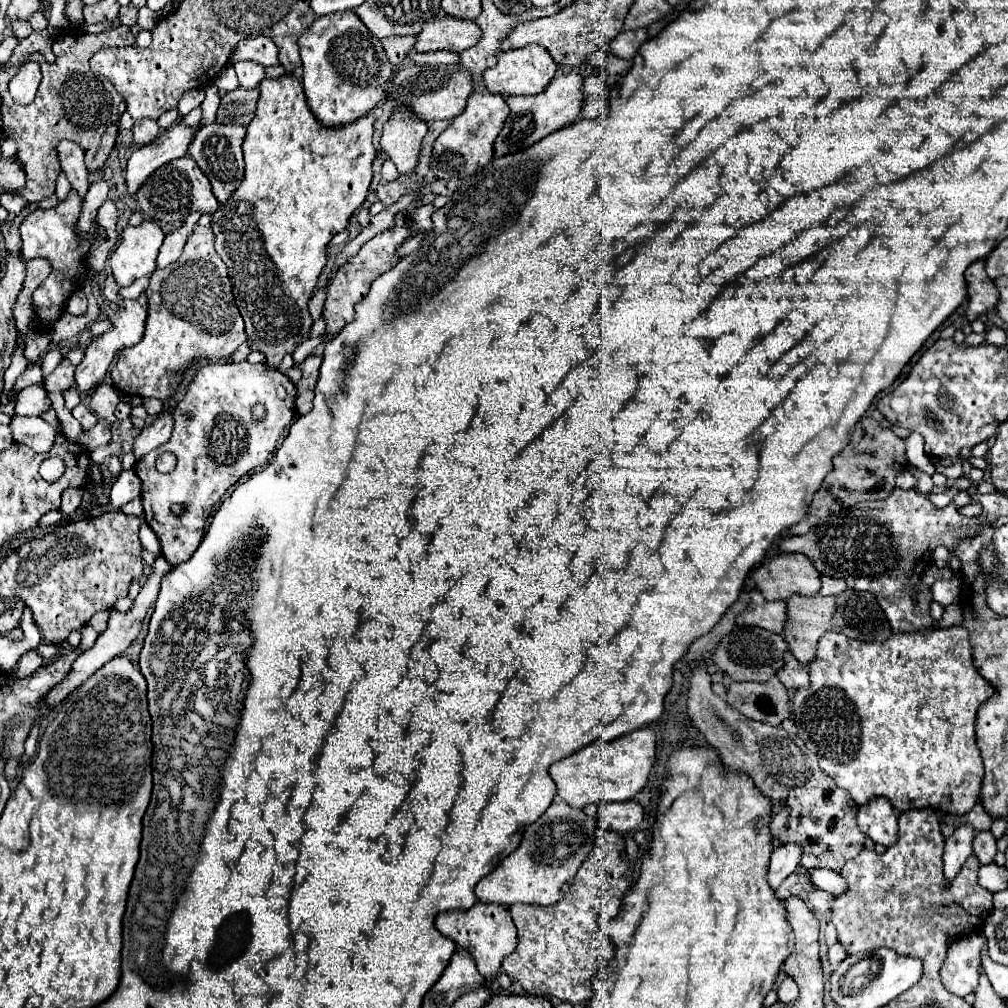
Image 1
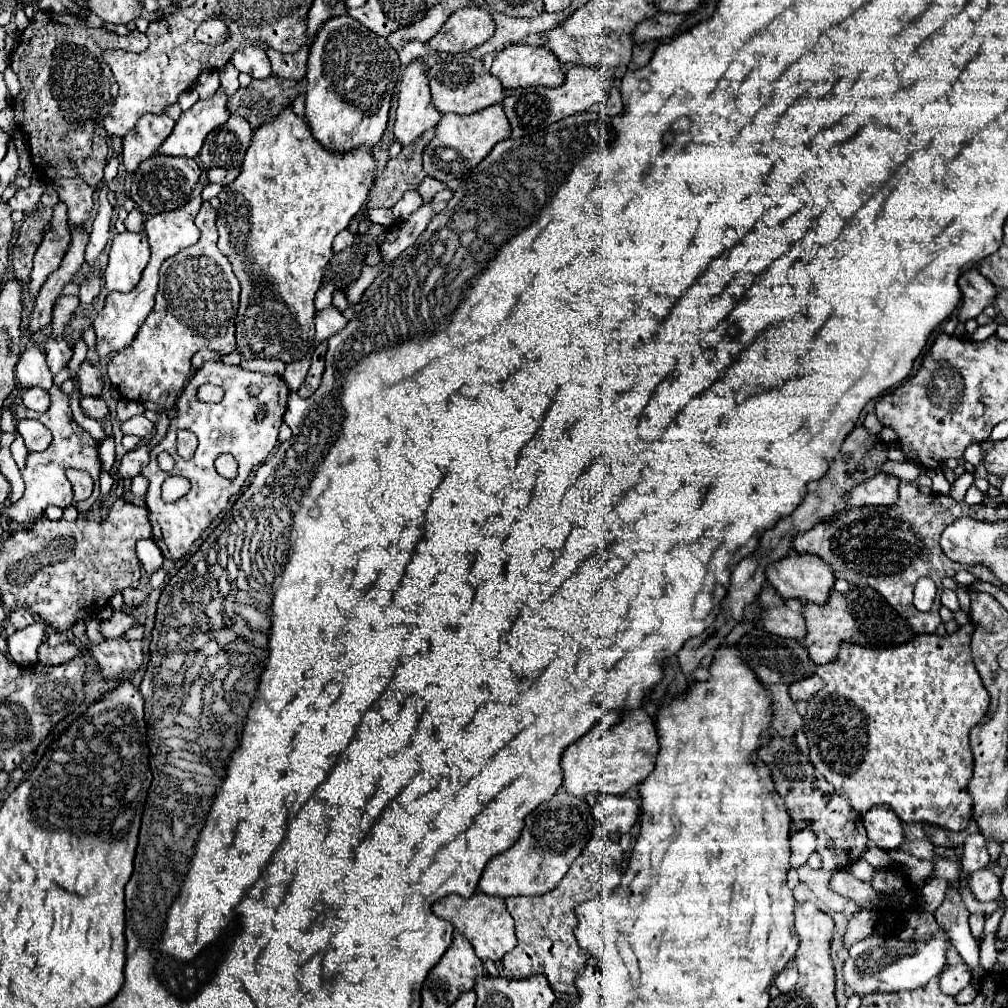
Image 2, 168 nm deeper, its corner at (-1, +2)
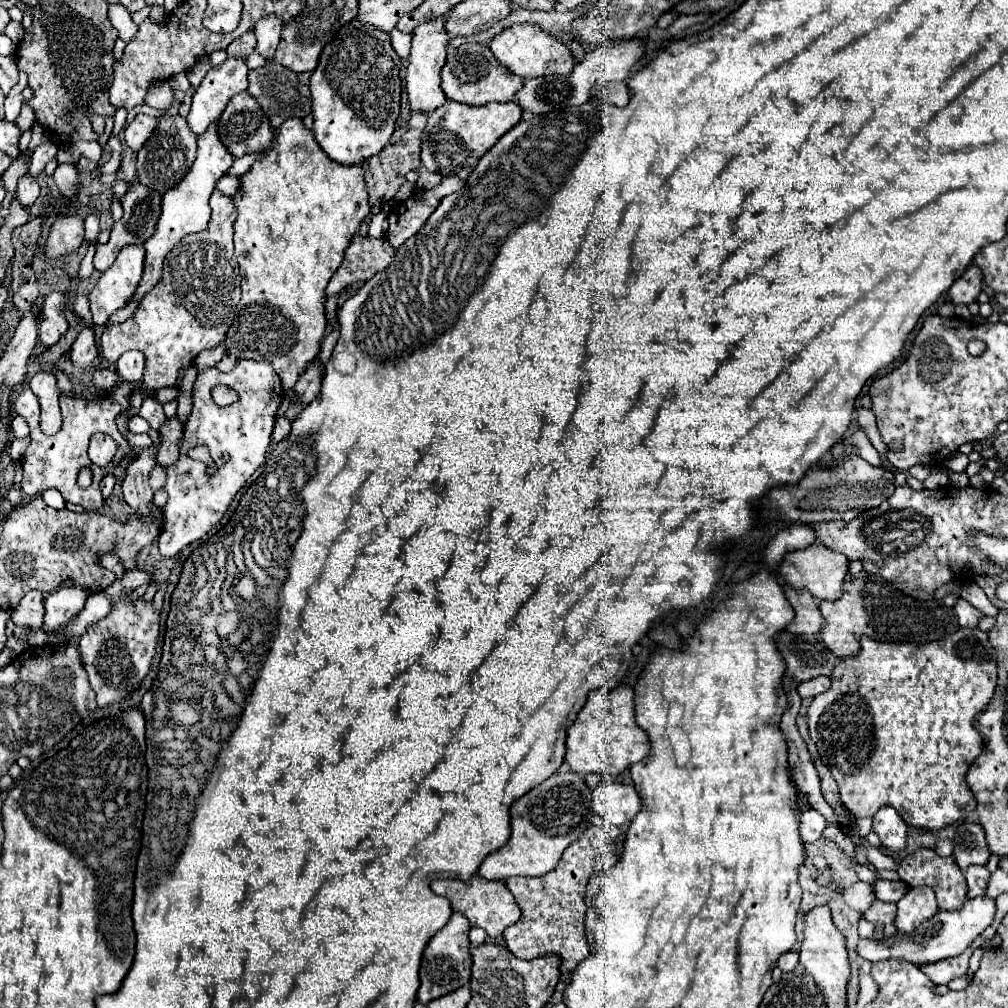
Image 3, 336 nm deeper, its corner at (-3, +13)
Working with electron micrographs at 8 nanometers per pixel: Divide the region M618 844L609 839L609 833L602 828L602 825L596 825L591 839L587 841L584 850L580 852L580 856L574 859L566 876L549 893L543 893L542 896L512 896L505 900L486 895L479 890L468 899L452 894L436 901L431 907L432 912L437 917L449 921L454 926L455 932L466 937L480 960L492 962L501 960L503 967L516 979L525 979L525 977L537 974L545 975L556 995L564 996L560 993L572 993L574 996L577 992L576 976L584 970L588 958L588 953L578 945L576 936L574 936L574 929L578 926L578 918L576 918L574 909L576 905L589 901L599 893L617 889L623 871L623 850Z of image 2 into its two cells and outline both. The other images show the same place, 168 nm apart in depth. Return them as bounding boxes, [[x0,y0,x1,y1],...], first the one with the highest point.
[[501,825,622,996],[431,890,517,962]]

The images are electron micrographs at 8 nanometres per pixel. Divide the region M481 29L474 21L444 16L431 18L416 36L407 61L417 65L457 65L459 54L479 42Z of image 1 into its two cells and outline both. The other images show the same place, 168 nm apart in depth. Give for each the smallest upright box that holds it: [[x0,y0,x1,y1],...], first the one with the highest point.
[[412,16,481,54],[406,51,460,65]]

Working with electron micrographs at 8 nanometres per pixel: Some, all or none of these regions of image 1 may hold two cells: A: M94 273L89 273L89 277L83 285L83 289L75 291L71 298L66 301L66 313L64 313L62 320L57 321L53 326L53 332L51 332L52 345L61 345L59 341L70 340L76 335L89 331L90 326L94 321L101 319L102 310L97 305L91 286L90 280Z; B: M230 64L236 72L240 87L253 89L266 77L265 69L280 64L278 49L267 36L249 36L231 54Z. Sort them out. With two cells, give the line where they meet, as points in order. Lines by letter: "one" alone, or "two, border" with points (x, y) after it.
A: two, border (82, 290), (87, 300), (87, 308), (84, 313), (77, 316), (66, 312)
B: two, border (231, 63), (237, 59), (253, 60), (265, 67)

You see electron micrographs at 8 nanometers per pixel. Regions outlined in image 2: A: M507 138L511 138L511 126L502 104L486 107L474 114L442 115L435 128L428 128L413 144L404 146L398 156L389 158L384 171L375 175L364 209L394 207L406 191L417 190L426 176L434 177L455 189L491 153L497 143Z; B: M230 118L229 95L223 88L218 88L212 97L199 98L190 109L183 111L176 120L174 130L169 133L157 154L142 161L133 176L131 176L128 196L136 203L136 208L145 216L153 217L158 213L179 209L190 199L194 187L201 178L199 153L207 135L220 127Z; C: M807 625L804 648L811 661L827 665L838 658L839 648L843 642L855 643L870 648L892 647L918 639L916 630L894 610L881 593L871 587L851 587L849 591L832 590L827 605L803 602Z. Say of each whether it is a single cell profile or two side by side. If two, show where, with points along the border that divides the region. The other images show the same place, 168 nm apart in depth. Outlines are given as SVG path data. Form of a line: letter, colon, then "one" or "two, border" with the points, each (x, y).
A: two, border (435, 128), (434, 135), (422, 149), (422, 169), (426, 175)
B: two, border (156, 154), (181, 155), (197, 159)
C: one

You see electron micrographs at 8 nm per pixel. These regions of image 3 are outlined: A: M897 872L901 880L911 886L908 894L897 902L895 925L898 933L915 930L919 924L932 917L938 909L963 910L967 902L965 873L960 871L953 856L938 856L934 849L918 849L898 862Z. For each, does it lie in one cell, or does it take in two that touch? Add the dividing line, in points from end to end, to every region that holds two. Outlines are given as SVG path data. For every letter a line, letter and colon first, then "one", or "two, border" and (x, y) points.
A: two, border (911, 887), (928, 886), (934, 892), (939, 908)

